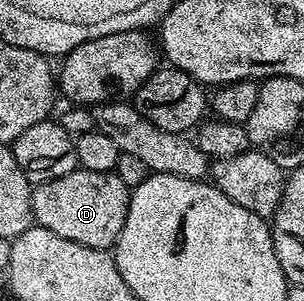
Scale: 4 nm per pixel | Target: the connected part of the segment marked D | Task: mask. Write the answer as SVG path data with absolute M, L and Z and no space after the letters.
M80 168L67 176L59 176L59 180L51 180L33 186L33 217L36 225L55 232L55 236L63 236L67 240L75 240L75 244L83 244L87 248L109 250L116 247L117 238L123 232L123 224L127 220L127 208L131 188L119 180L117 173L91 172Z

